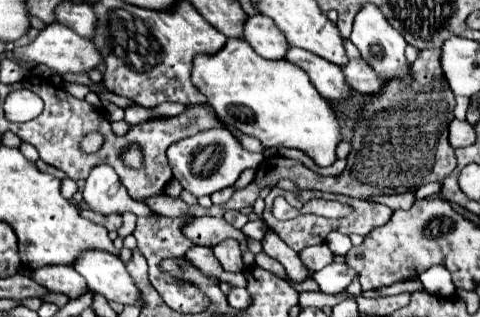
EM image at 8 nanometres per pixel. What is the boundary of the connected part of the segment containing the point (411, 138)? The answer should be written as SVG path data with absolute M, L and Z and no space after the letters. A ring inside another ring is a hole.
M440 49L418 51L418 59L410 67L410 77L414 79L412 87L402 87L402 81L394 79L384 87L382 95L370 95L370 101L366 103L366 109L364 109L364 117L356 123L356 129L354 129L348 165L340 175L324 177L306 169L298 161L292 161L286 157L270 157L262 161L254 181L244 189L238 189L232 195L232 199L224 205L212 205L210 209L204 209L200 205L186 205L180 197L172 199L166 193L144 199L144 203L156 215L166 215L166 217L178 217L178 215L222 217L228 209L242 209L244 205L254 205L260 189L274 187L282 179L294 181L298 189L328 191L334 195L350 195L360 199L366 199L370 195L416 191L426 183L444 181L456 169L454 147L448 141L448 125L454 119L452 111L456 103L454 103L454 93L450 91L442 75L440 53L442 53Z

